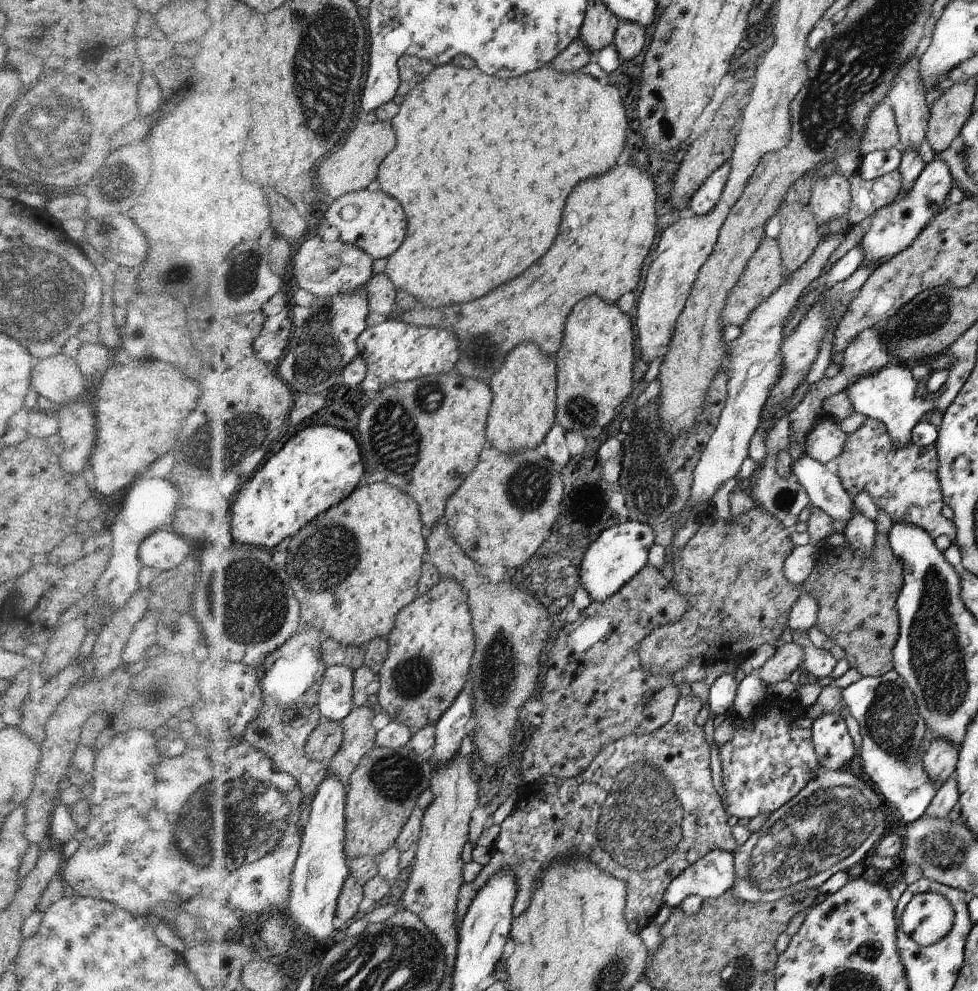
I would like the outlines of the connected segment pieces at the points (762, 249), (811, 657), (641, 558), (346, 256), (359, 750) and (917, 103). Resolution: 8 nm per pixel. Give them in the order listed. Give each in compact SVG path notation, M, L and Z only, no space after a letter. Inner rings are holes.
M765 236L764 240L762 240L762 244L760 244L754 256L749 260L744 275L741 276L736 286L732 288L732 292L730 292L724 312L721 314L721 320L724 325L734 324L734 326L742 328L754 310L780 288L782 284L783 263L782 260L780 260L780 251L781 248L778 248L776 239Z
M792 633L787 636L803 648L802 669L816 676L819 681L827 681L837 665L837 660L832 653L816 648L806 633Z
M628 519L604 529L585 552L574 581L579 581L586 589L591 602L607 601L646 566L648 551L655 540L654 529L650 525L642 524L642 521Z
M317 235L303 241L295 250L291 274L296 277L300 288L316 295L341 295L355 291L358 287L368 286L376 275L375 258L363 248L339 238L337 241L326 241Z
M368 706L358 707L343 720L345 741L342 750L329 762L330 774L339 775L350 787L353 772L360 766L362 759L377 746L379 730L374 726L376 712Z
M919 50L919 56L913 56L905 66L902 66L900 74L896 78L888 98L890 98L890 104L895 112L895 121L899 132L898 146L903 153L906 149L918 149L921 142L925 138L925 130L927 129L927 122L929 119L929 108L926 105L926 92L921 72L919 71L919 60L922 56L921 50Z

